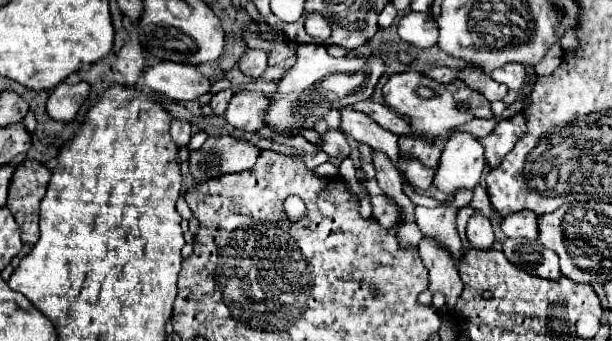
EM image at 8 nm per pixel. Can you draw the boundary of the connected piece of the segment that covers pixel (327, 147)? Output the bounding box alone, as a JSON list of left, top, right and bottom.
[317,128,349,160]

